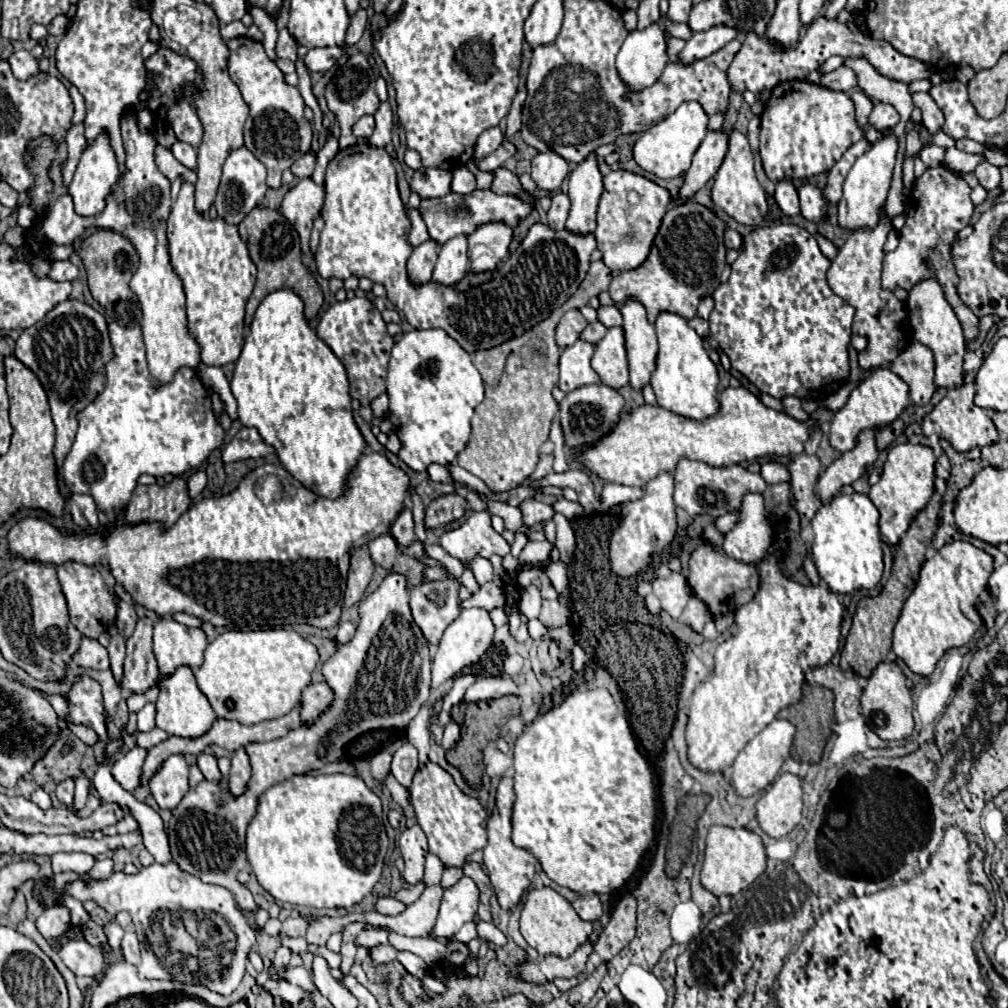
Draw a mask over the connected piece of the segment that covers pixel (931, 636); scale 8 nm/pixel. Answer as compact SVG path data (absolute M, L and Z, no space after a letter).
M969 542L945 544L933 558L923 564L917 586L905 600L899 622L893 630L893 652L915 674L929 676L949 648L961 648L971 642L983 624L983 616L979 612L979 596L987 590L991 572L993 556Z

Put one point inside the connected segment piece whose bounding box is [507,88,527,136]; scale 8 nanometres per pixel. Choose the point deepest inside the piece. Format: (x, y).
(514, 117)

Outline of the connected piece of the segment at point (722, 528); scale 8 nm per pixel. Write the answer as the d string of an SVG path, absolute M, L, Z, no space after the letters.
M733 514L733 516L721 516L721 518L715 520L715 528L719 530L719 534L725 536L733 528L735 522L737 522L737 514Z

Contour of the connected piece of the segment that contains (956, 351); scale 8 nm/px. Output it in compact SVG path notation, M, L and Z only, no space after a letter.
M923 280L921 284L915 284L913 292L909 292L907 308L909 308L909 324L911 324L913 338L919 340L923 346L927 346L935 356L935 384L939 388L961 386L963 384L963 356L965 356L967 346L963 338L963 328L953 308L949 308L949 302L945 300L941 286L935 280Z

